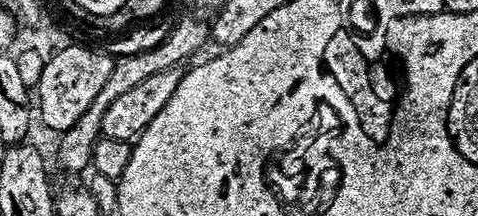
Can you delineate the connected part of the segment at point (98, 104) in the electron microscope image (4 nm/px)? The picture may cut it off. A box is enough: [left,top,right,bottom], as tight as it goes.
[61,16,212,172]

